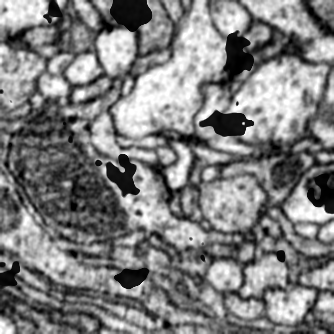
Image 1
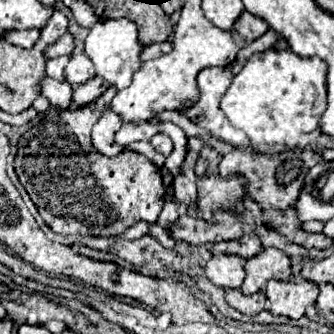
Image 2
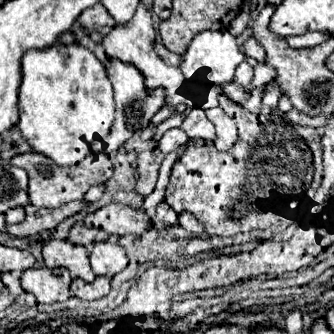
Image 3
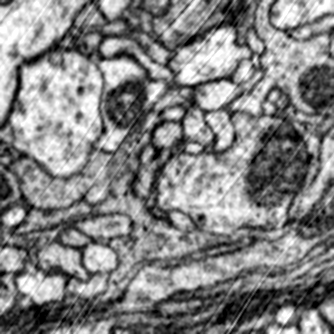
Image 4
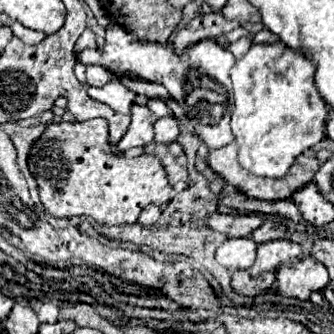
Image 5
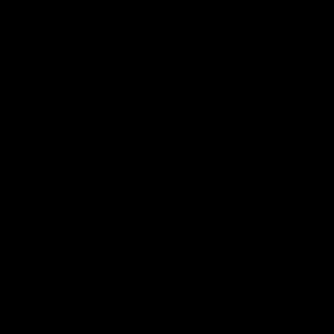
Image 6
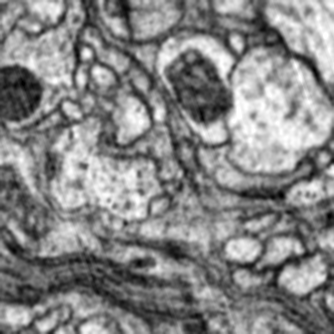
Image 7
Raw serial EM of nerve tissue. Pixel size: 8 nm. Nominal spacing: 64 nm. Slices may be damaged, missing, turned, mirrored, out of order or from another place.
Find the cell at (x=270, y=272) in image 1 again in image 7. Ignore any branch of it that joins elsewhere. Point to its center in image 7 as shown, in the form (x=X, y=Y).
(x=279, y=249)

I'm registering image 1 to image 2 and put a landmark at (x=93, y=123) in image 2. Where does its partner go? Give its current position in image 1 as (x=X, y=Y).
(x=95, y=124)

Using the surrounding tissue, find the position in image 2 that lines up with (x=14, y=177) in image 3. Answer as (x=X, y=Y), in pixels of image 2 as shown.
(x=320, y=177)

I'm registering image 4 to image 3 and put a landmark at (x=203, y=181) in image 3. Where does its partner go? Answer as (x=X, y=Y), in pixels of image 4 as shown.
(x=199, y=187)

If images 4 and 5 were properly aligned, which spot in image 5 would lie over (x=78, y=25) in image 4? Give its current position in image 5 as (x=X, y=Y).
(x=256, y=22)

